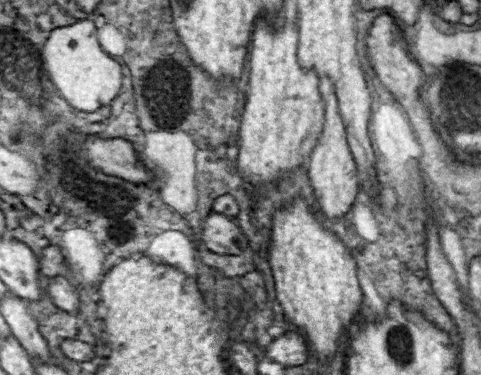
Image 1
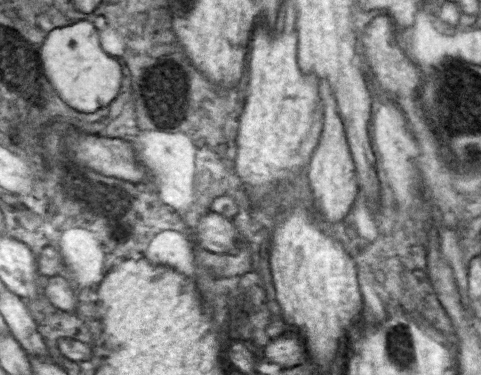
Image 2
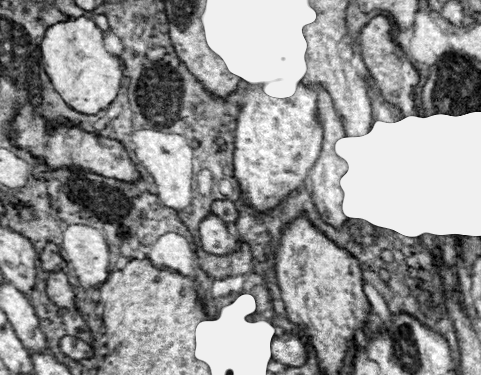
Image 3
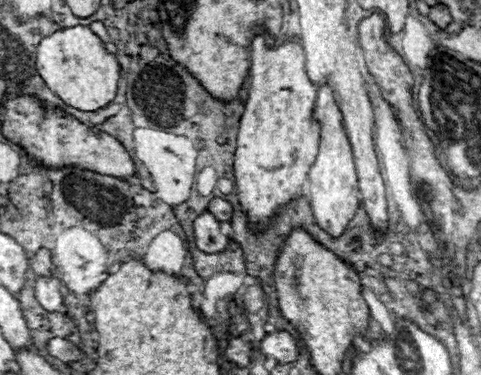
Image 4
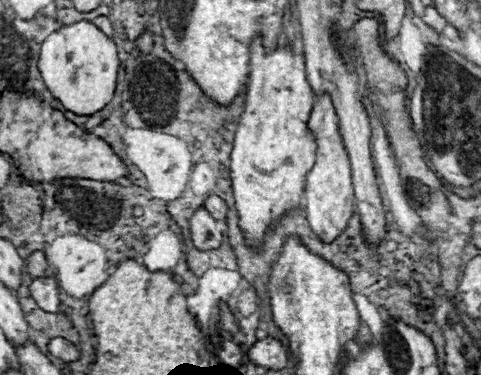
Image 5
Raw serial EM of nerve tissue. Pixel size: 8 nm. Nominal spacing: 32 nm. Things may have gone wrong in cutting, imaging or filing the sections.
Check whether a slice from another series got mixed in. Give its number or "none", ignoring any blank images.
none

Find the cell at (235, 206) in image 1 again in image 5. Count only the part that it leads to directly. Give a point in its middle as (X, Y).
(219, 209)

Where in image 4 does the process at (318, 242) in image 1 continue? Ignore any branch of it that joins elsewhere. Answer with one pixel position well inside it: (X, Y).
(318, 290)

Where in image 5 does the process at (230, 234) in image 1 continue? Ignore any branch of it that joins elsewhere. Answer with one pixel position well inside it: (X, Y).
(205, 235)

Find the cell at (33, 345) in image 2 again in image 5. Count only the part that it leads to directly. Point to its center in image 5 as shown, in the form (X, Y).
(5, 309)

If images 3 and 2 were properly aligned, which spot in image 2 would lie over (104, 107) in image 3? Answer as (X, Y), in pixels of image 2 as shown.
(103, 107)

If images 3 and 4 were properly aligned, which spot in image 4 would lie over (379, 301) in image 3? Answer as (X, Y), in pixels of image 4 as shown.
(379, 302)

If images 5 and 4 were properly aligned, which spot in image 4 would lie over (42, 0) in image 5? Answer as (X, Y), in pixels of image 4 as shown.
(35, 5)

